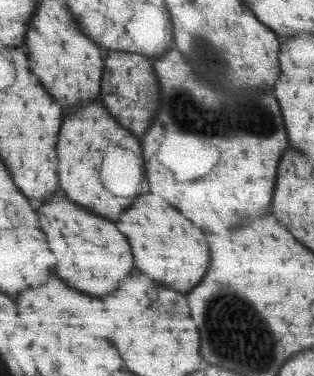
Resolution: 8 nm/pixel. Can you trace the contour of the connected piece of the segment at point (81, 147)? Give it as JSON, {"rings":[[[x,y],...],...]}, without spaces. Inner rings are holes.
{"rings":[[[99,101],[80,106],[76,112],[66,114],[64,120],[66,122],[62,122],[60,126],[60,138],[56,144],[60,190],[70,202],[90,210],[92,214],[102,214],[102,218],[110,222],[116,222],[118,216],[134,202],[134,198],[118,198],[106,192],[106,188],[98,178],[103,152],[108,146],[119,146],[141,157],[140,140],[117,124]],[[76,120],[86,120],[86,122],[76,122]]]}

